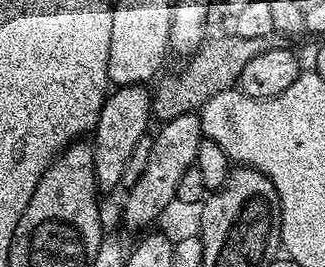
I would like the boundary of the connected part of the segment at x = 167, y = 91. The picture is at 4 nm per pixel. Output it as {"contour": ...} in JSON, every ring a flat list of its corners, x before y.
{"contour":[[227,32,222,36,207,37,201,47,183,63,182,70,165,73,153,87,151,93,152,114,160,122,174,119,184,114,199,111,212,96,233,89,240,81,244,67,253,57,291,47,292,40,282,33,272,32,258,38,245,39,244,36]]}

